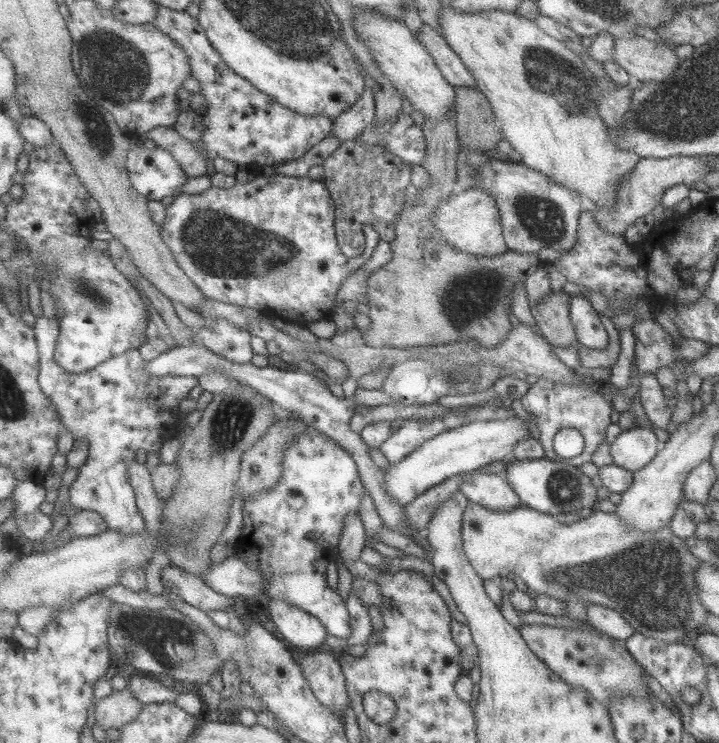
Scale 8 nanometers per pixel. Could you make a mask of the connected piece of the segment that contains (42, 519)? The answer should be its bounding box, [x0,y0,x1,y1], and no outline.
[10,479,53,541]

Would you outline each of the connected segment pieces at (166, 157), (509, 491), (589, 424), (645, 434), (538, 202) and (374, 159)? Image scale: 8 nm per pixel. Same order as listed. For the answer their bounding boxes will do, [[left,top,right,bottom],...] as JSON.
[[128,145,190,201],[461,473,521,512],[520,379,611,466],[610,427,661,473],[473,157,581,254],[323,138,412,260]]

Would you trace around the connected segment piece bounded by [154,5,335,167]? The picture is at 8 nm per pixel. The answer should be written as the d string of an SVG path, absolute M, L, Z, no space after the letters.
M161 5L154 24L167 32L188 53L189 64L192 66L191 76L200 83L200 95L207 100L207 112L202 116L204 129L201 147L198 149L203 157L211 160L221 157L238 165L252 162L261 167L275 167L301 159L333 131L335 120L327 116L304 116L286 108L273 96L262 92L234 72L214 48L201 21L189 11L173 10Z

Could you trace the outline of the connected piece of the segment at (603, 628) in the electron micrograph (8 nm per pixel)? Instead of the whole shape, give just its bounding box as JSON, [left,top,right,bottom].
[585,604,634,641]

